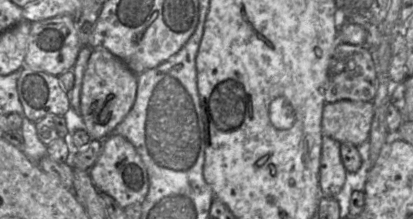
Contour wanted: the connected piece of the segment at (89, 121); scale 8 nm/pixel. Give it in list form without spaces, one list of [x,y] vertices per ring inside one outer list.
[[[95,48],[88,60],[80,92],[80,110],[85,130],[92,140],[103,141],[114,132],[136,99],[137,74],[104,48]]]

